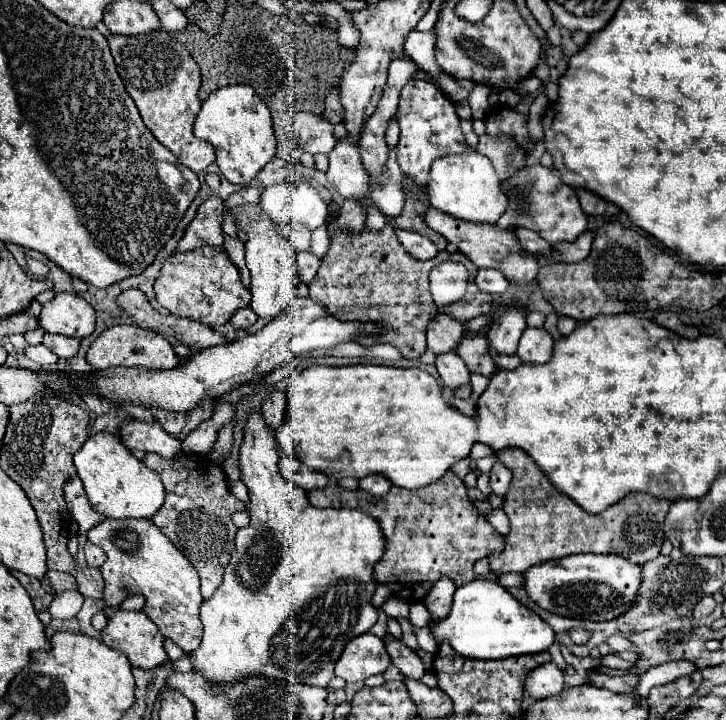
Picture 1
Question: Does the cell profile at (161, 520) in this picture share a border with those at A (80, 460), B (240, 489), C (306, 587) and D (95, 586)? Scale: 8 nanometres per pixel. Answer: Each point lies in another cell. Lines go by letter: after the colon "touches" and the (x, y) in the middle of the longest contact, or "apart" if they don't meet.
A: touches (162, 484)
B: touches (233, 494)
C: touches (226, 566)
D: apart

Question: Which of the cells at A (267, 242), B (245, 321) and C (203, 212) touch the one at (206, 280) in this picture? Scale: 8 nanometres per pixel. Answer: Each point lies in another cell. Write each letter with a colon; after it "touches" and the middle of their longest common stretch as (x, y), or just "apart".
A: touches (251, 296)
B: touches (237, 310)
C: touches (200, 246)

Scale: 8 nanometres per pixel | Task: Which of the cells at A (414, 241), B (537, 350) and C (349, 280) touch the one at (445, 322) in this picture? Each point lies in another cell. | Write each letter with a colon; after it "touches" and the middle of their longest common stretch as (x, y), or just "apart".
A: apart
B: apart
C: touches (428, 323)

